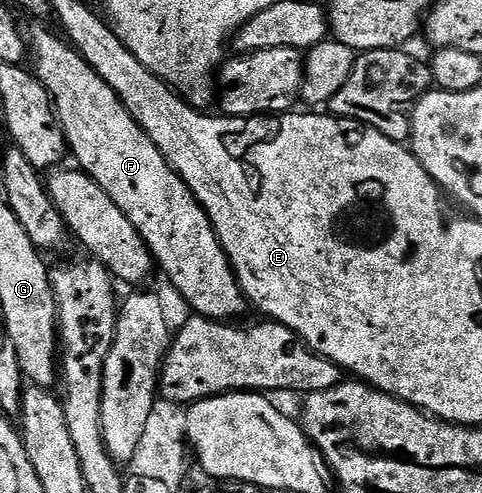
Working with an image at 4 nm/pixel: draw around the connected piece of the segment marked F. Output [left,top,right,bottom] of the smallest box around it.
[27,25,247,320]

